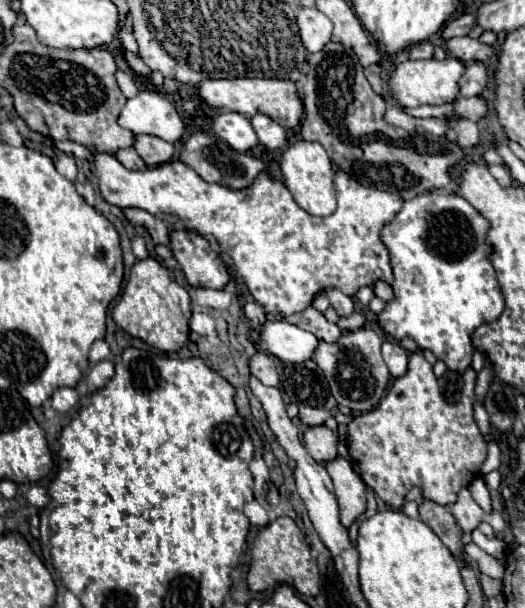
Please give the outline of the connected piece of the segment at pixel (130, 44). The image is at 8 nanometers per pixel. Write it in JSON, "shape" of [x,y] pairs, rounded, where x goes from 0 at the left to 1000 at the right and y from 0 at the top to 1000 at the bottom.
{"shape":[[[238,44],[227,51],[227,61],[230,61],[230,71],[234,71],[234,77],[238,77],[242,84],[250,84],[253,90],[265,90],[265,74],[261,74],[257,61],[253,61]]]}

